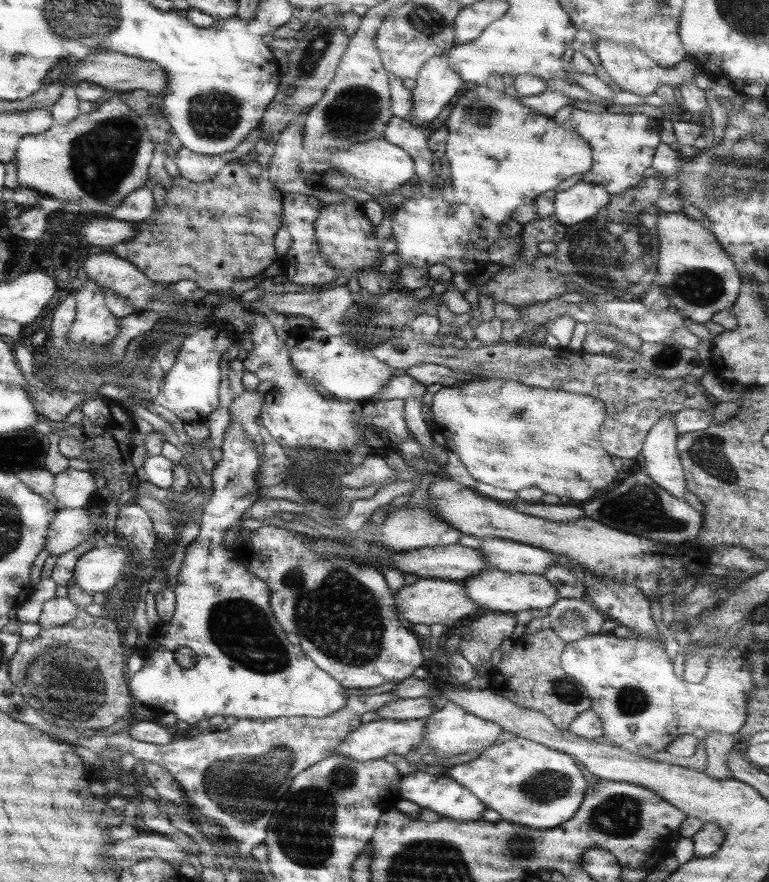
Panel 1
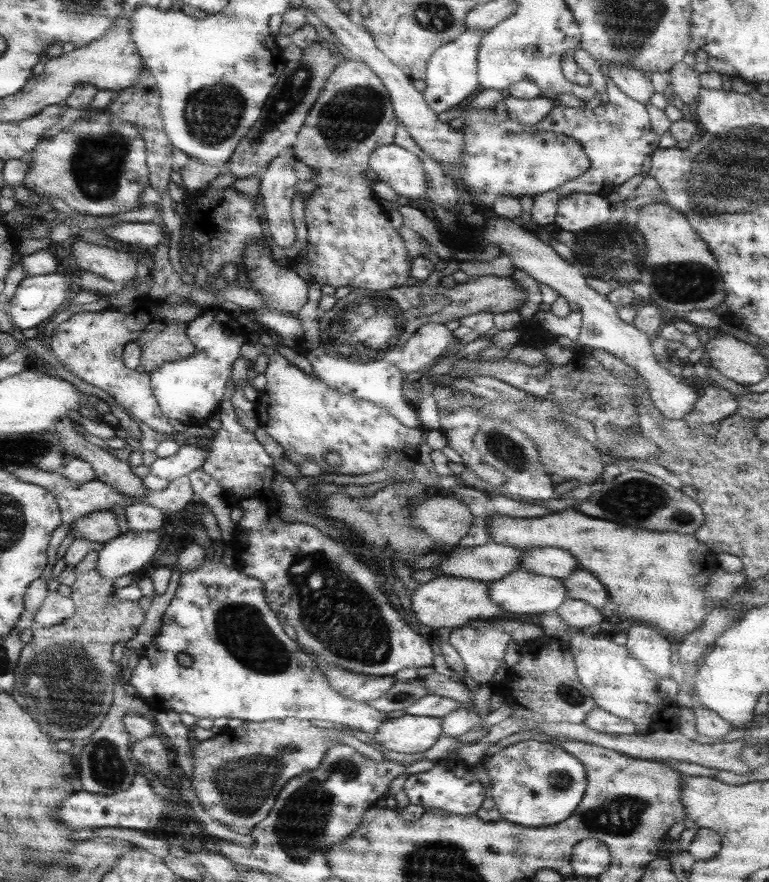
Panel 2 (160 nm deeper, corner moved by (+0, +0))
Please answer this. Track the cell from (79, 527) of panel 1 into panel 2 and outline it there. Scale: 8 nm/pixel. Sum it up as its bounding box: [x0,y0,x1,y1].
[69,511,120,543]

